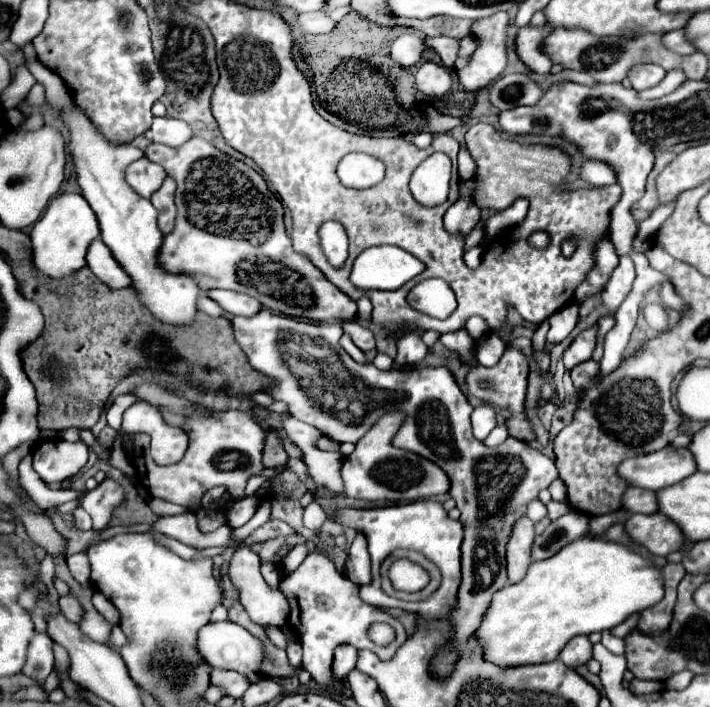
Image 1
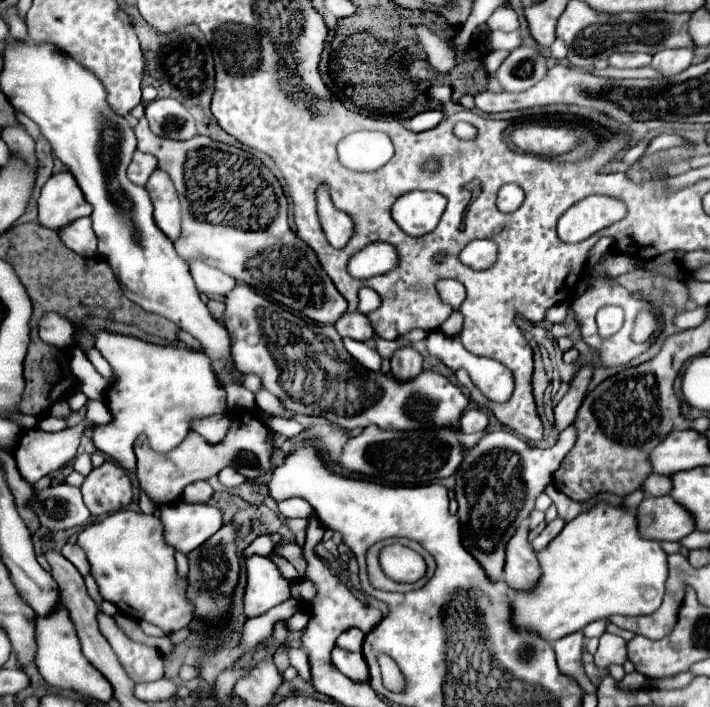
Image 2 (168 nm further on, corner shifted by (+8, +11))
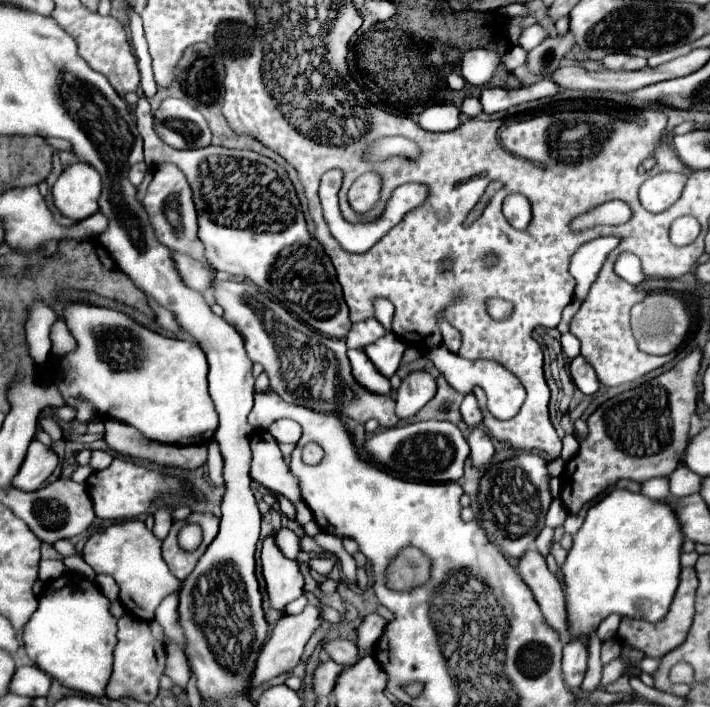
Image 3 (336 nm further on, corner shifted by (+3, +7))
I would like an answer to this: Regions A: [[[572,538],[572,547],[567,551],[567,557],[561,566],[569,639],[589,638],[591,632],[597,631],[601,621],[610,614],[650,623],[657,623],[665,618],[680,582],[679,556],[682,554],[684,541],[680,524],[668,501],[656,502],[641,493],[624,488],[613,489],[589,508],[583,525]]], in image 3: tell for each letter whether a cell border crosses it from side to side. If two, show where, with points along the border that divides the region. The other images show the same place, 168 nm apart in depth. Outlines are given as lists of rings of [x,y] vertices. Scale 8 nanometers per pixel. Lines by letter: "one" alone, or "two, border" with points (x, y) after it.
A: one

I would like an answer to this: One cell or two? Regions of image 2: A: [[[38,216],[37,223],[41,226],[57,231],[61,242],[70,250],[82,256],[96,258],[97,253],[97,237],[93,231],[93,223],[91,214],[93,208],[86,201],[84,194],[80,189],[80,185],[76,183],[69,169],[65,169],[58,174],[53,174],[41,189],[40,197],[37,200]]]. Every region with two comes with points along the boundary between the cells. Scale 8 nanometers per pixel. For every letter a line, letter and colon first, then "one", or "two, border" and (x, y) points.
A: two, border (90, 217), (85, 215), (75, 219), (57, 231)

